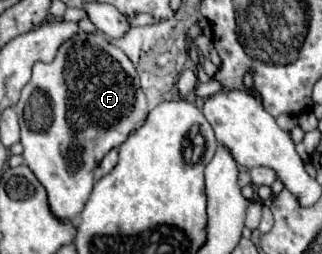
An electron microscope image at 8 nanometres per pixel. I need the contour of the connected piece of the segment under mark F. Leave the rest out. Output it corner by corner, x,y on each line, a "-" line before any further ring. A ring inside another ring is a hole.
100,31
82,33
64,41
52,63
36,63
32,69
32,79
22,89
20,101
16,103
16,113
22,129
24,163
34,171
38,181
48,191
48,203
56,217
74,221
82,207
86,205
94,187
94,169
100,159
114,147
122,145
132,131
136,131
148,117
146,95
140,89
140,79
132,61
114,47

